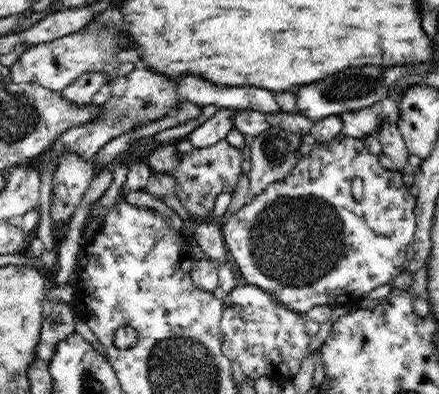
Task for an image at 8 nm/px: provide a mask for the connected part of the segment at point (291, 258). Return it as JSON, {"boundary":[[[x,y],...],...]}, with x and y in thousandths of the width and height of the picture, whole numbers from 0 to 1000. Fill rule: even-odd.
{"boundary":[[[777,338],[754,358],[718,363],[708,388],[683,398],[677,419],[654,449],[606,475],[604,485],[581,495],[567,515],[556,518],[540,541],[531,541],[515,563],[501,571],[522,652],[535,670],[544,711],[599,734],[629,766],[651,774],[683,797],[724,774],[756,779],[806,774],[850,734],[891,718],[891,706],[920,685],[929,622],[952,576],[952,556],[945,543],[948,503],[936,495],[932,477],[918,462],[916,442],[904,431],[882,431],[868,424],[861,398],[845,391],[820,353],[790,348]]]}

